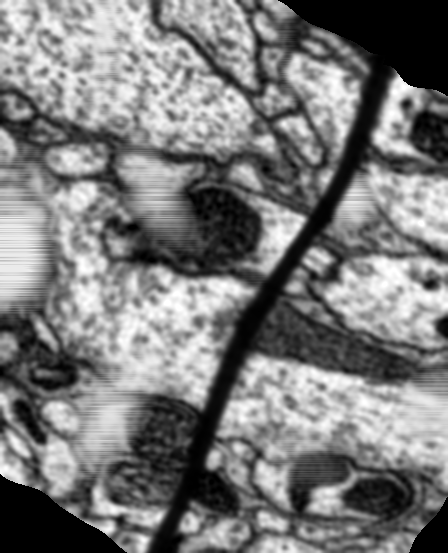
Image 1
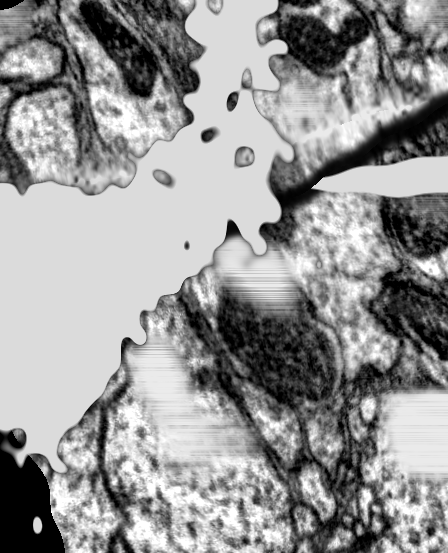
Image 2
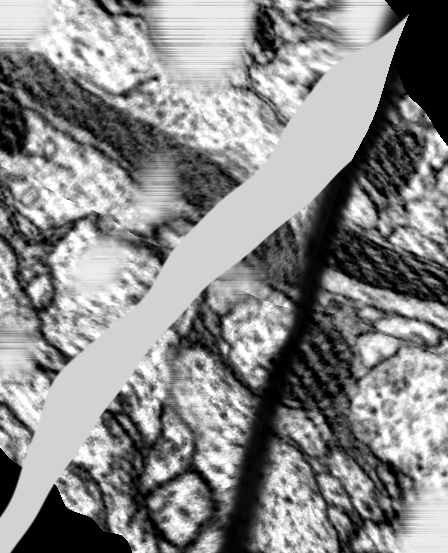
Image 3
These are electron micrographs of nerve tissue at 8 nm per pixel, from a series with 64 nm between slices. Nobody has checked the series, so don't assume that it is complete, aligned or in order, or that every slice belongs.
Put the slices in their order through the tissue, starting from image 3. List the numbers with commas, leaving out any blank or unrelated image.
3, 2, 1

